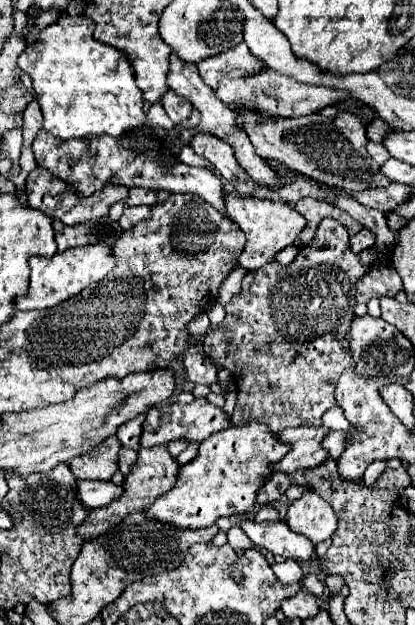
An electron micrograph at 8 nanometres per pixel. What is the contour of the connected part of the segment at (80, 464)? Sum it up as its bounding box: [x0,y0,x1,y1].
[68,436,122,480]

